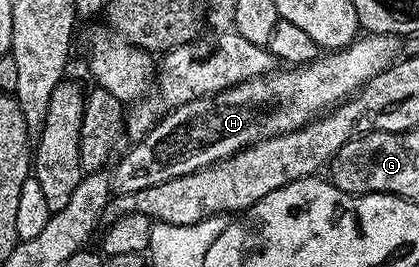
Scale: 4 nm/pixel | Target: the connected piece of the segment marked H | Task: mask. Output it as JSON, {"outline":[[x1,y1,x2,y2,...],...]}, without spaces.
{"outline":[[388,33,362,35,355,39,353,43,346,46,346,48,330,51,325,55,319,55,309,64,283,68,283,73,278,73,279,71,271,71,267,73,265,77,257,77,251,81,245,81,231,89,225,89,219,93,213,93,211,97,192,99,192,103,184,103,180,107,176,107,173,111,167,113,166,116,161,117,161,119,157,121,151,136,145,137,142,141,133,142,133,144,129,146,131,149,119,159,118,166,116,166,115,169,112,169,113,192,115,194,120,194,131,193,132,191,144,191,144,187,156,187,156,183,168,183,168,179,180,179,182,175,192,175,194,171,200,171,217,161,223,161,229,157,235,157,241,149,246,149,249,145,254,145,258,141,263,141,264,139,275,137,276,135,284,135,288,131,296,131,300,127,304,127,310,121,314,121,324,113,329,113,330,110,336,108,337,105,341,105,342,102,349,100,354,94,358,93,359,90,362,90,374,76,380,75,381,72,385,71,385,69,389,68,394,62,398,61,400,57,400,53,398,53,398,41,399,38,397,36]]}

